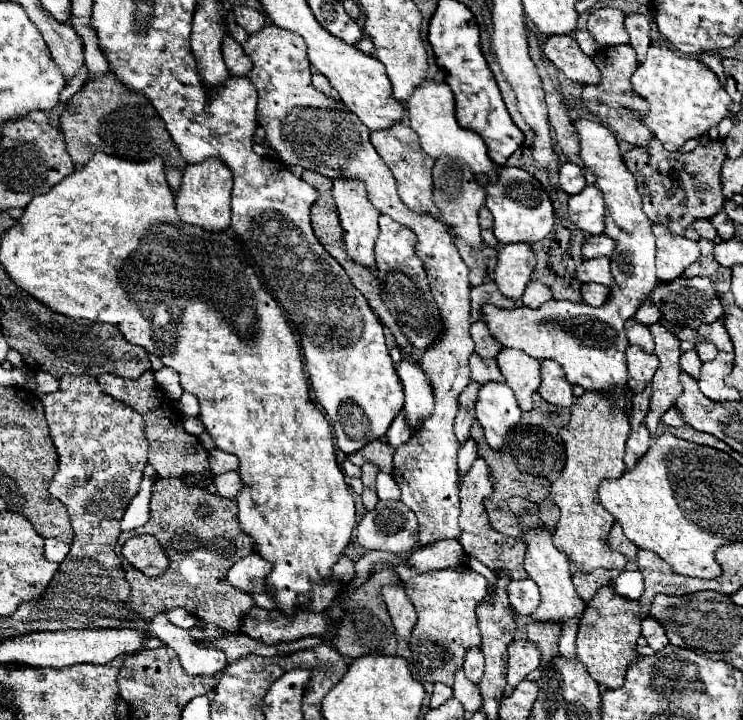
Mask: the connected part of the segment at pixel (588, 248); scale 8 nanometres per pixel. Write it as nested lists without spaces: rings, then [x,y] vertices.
[[[592,235],[586,239],[584,247],[582,247],[582,255],[586,259],[594,259],[594,257],[612,257],[614,253],[614,241],[606,235]]]

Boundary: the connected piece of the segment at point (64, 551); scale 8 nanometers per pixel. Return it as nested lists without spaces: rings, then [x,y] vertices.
[[[44,539],[44,559],[54,561],[54,563],[62,563],[64,557],[68,555],[70,545],[66,545],[60,539]]]

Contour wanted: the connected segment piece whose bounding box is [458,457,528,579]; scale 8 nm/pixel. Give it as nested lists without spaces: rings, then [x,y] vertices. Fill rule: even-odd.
[[[478,457],[472,465],[472,469],[462,477],[460,483],[460,545],[464,547],[468,557],[478,559],[480,563],[484,563],[488,569],[492,569],[494,573],[506,573],[510,579],[526,579],[526,571],[524,571],[524,555],[526,555],[526,543],[524,541],[516,541],[514,537],[502,535],[498,531],[492,529],[490,521],[488,521],[488,513],[484,507],[484,499],[488,499],[492,495],[492,475],[488,465],[484,463],[482,457]]]

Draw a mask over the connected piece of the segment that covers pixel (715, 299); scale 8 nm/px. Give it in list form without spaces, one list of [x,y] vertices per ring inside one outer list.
[[[678,277],[668,283],[658,283],[650,291],[650,299],[660,309],[662,321],[666,321],[670,327],[698,329],[700,325],[710,325],[724,319],[724,305],[716,293],[716,283],[710,277]]]

